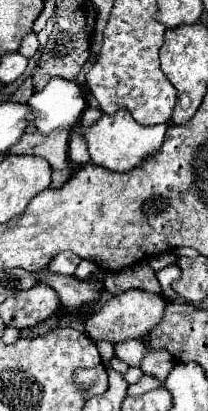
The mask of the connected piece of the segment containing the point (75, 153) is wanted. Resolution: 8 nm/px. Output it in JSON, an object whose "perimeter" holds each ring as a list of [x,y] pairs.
{"perimeter":[[[76,135],[70,137],[70,149],[68,149],[68,155],[70,155],[70,161],[76,163],[76,165],[84,165],[84,163],[90,161],[88,147],[84,145],[84,139],[82,139],[82,137],[76,137]]]}

